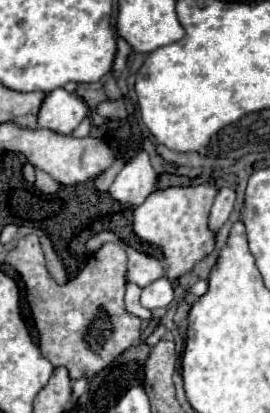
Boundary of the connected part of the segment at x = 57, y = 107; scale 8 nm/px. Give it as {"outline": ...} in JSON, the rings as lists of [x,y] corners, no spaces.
{"outline":[[[54,89],[46,93],[40,113],[38,129],[52,129],[62,135],[70,135],[78,123],[88,113],[88,107],[82,99],[68,93],[66,89]]]}

